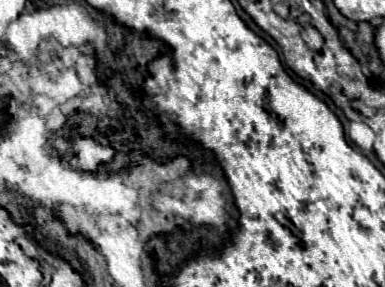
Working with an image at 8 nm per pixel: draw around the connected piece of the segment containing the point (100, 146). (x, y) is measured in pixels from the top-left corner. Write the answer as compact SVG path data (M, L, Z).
M74 137L72 149L76 151L78 167L88 173L96 173L100 163L110 163L116 155L116 149L108 143L100 143L94 137Z

